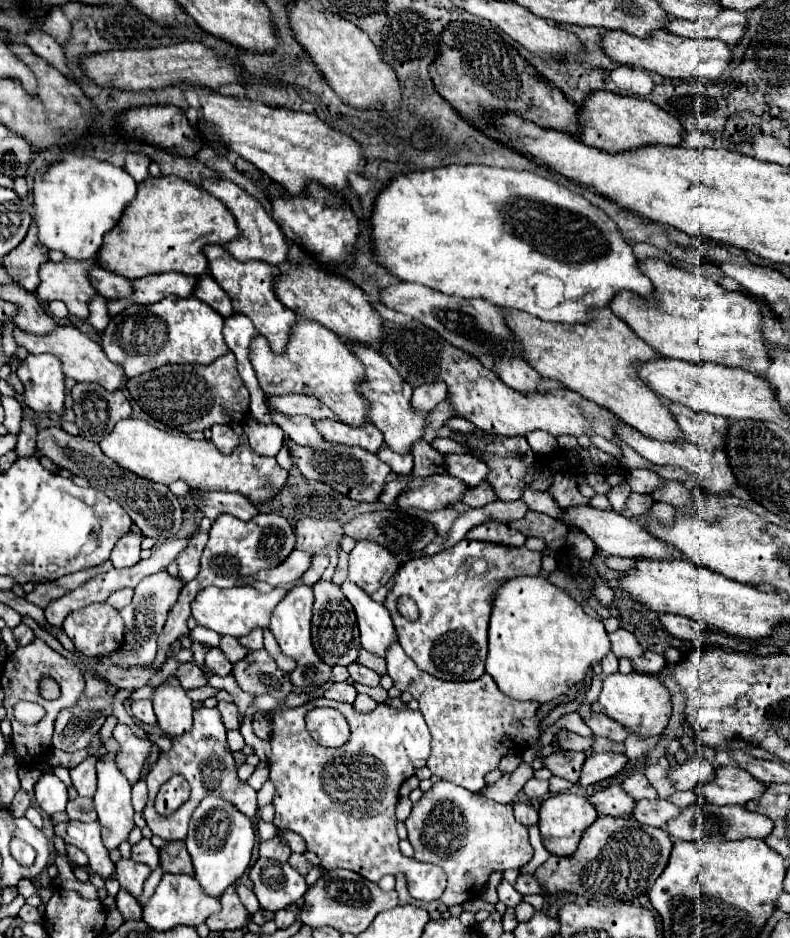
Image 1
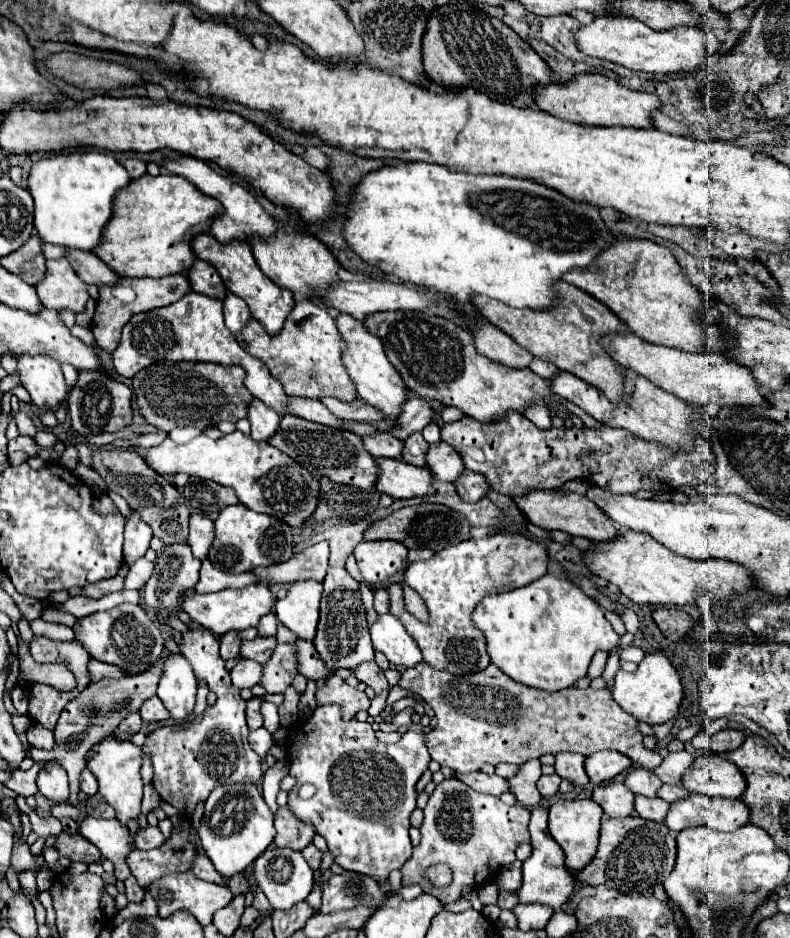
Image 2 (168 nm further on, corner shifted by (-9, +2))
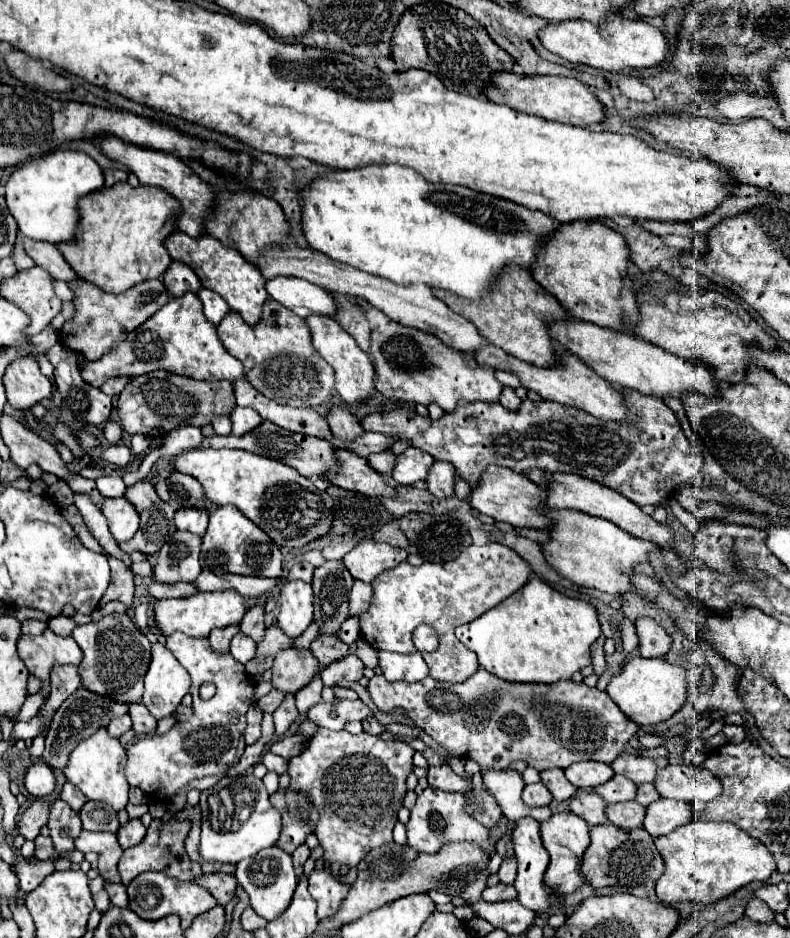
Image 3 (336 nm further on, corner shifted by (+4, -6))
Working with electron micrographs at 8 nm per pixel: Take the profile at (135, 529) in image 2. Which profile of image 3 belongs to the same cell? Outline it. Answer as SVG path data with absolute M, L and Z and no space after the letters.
M102 496L100 510L108 520L108 528L110 528L112 538L118 544L128 542L136 534L140 518L138 518L134 506L130 506L130 502L126 498L104 498Z

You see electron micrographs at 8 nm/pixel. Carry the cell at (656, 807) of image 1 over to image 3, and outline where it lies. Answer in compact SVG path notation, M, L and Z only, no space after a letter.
M618 802L618 804L610 804L606 810L608 820L618 826L618 828L640 828L646 816L646 808L640 806L638 802Z

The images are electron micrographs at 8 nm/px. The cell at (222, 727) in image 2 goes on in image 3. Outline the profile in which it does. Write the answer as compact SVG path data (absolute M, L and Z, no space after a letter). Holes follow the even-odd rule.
M174 632L166 638L166 648L176 656L176 660L188 670L192 678L190 694L194 698L194 716L186 722L176 722L176 726L163 735L154 734L134 742L132 748L128 748L126 764L128 784L140 788L148 796L156 796L158 800L172 798L192 780L226 774L226 770L236 766L246 746L242 738L246 726L244 714L254 694L254 686L248 682L244 666L230 654L214 654L206 638L192 638L182 632ZM204 682L214 682L216 686L214 698L206 702L198 696L198 690Z

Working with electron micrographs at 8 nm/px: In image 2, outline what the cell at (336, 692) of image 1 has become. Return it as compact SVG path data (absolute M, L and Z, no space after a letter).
M333 676L329 678L319 690L317 690L317 704L337 704L341 706L343 718L353 718L357 712L367 710L371 700L367 698L365 692L359 692L357 688L351 688L343 678Z

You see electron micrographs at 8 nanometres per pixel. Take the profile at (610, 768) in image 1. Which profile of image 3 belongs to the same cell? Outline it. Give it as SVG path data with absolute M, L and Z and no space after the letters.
M576 762L572 766L568 766L566 770L566 778L580 790L592 790L604 782L608 782L614 776L614 770L610 764L604 762Z

